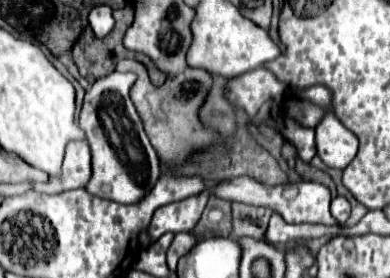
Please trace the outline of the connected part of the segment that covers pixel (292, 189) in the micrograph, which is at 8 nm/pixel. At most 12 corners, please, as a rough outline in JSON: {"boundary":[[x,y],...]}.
{"boundary":[[248,175],[214,195],[266,207],[288,223],[334,225],[330,189],[314,181],[264,185]]}

